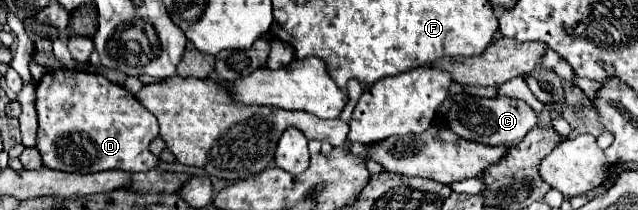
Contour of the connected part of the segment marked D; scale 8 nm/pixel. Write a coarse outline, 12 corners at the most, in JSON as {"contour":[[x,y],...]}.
{"contour":[[48,71],[48,169],[150,171],[158,119],[104,75]]}

